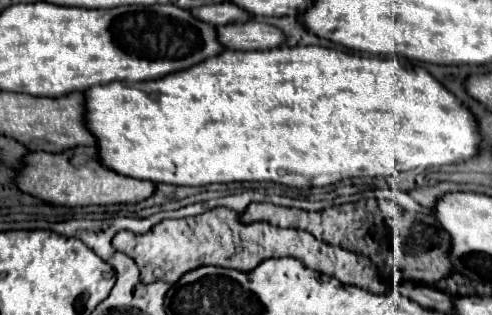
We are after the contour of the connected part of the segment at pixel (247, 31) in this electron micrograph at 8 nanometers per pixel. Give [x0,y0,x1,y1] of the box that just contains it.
[217,22,285,50]

